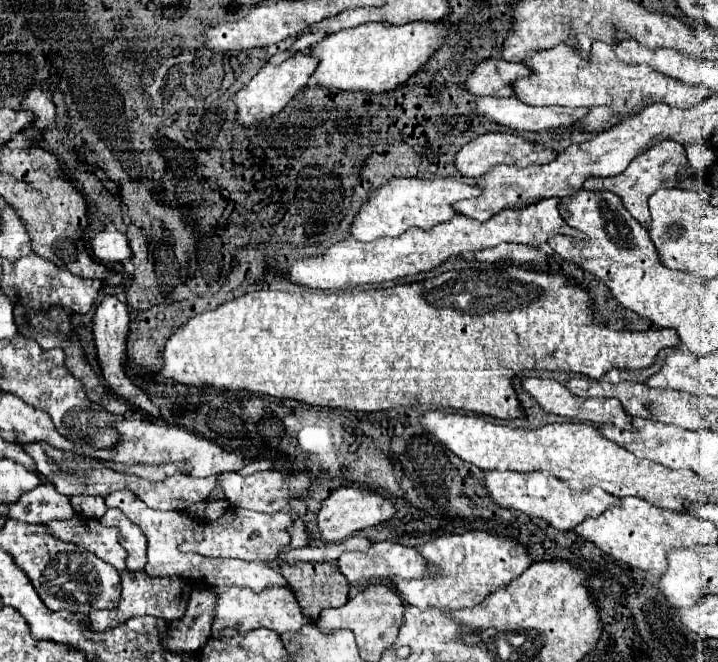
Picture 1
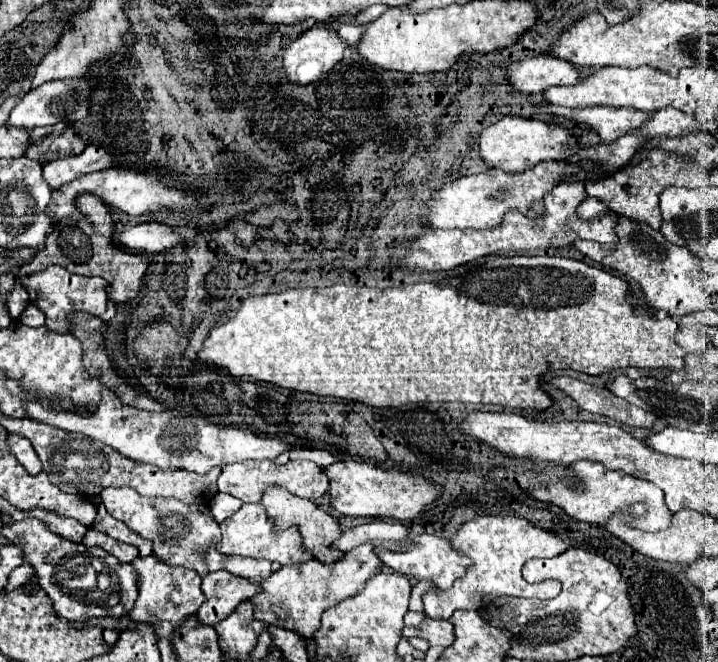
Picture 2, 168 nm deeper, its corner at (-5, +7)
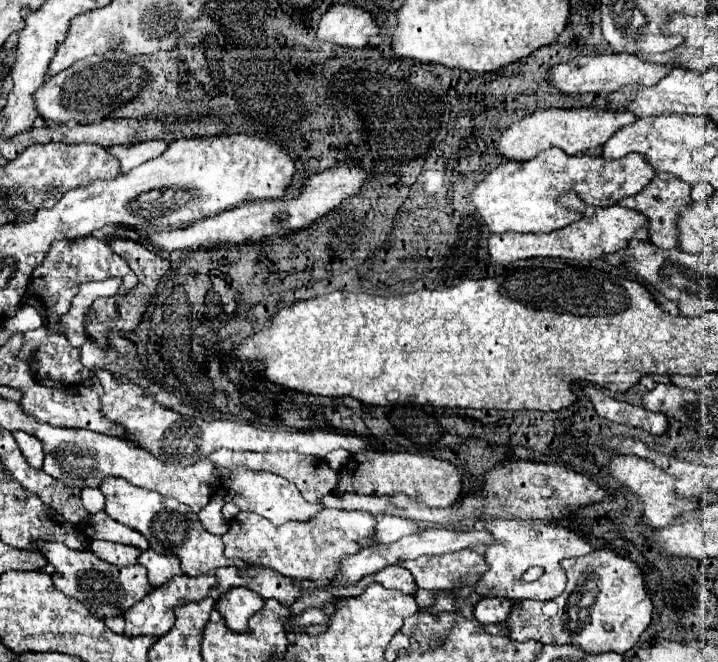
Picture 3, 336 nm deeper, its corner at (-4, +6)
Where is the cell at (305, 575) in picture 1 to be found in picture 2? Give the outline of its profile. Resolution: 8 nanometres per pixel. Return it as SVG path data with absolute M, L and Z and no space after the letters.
M268 485L264 489L264 493L262 493L262 505L268 511L268 517L270 519L282 517L282 523L284 525L298 525L300 527L300 533L302 533L304 547L310 549L318 561L322 561L322 563L334 563L334 561L342 559L344 553L338 551L338 549L332 549L332 545L330 545L330 543L334 543L342 535L338 521L334 517L330 517L326 511L322 511L318 505L314 505L310 499L296 497L290 491L286 491L284 487Z

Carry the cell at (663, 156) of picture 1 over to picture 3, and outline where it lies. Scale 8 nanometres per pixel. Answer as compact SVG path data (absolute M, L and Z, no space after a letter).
M657 172L653 176L653 180L641 190L641 194L635 194L635 196L629 196L621 202L617 202L619 206L623 208L631 208L631 210L637 210L641 212L647 220L649 220L649 240L659 246L659 248L677 248L677 214L681 210L681 206L687 206L691 204L691 184L679 180L679 178L673 178L671 174L665 174L665 172Z

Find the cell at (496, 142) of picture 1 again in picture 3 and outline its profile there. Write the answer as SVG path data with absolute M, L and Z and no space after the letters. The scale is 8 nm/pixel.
M549 108L549 110L537 110L515 124L511 124L497 140L497 154L511 162L525 162L533 160L541 150L549 150L553 146L561 148L567 154L577 154L577 152L587 152L593 148L599 148L613 136L615 130L621 126L627 126L635 120L631 112L609 112L601 108L579 108L579 110L559 110L559 108Z

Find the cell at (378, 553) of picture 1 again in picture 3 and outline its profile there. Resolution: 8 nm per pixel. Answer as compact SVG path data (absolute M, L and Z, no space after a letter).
M469 548L441 556L419 556L417 560L403 560L399 564L413 574L419 588L427 590L455 590L471 586L487 570L483 556Z

